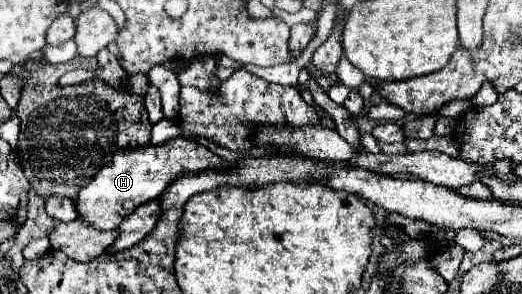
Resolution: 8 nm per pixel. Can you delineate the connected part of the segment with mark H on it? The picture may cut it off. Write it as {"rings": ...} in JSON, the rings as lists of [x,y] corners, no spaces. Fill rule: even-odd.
{"rings":[[[172,138],[160,146],[142,146],[136,150],[120,150],[114,160],[96,174],[96,178],[80,190],[76,198],[76,212],[82,222],[96,226],[98,230],[114,230],[120,220],[132,214],[144,202],[156,200],[168,184],[180,178],[186,172],[202,172],[206,168],[218,168],[220,158],[212,154],[206,146],[186,140],[186,138]]]}

